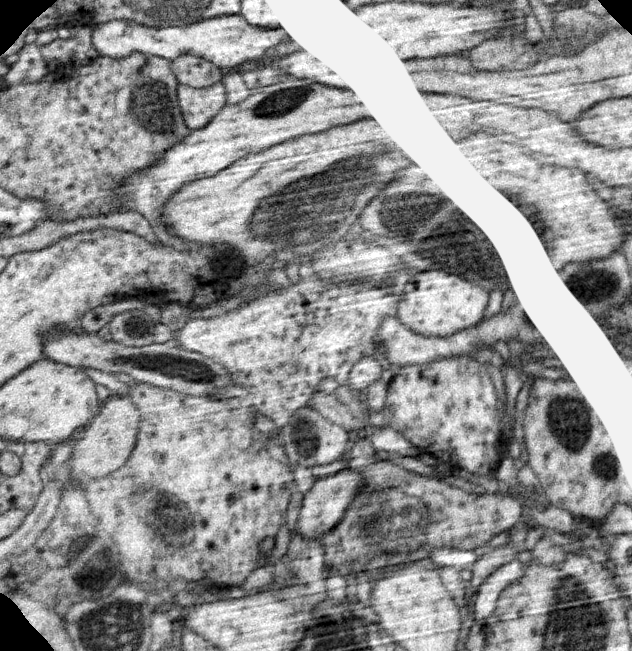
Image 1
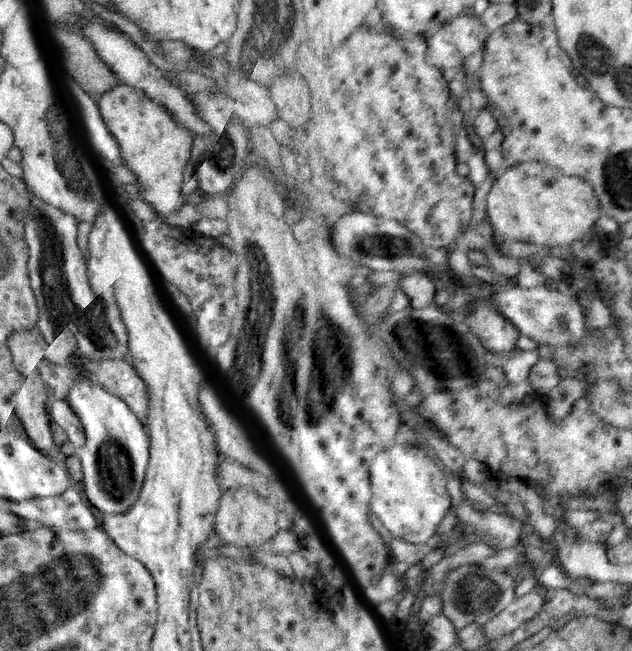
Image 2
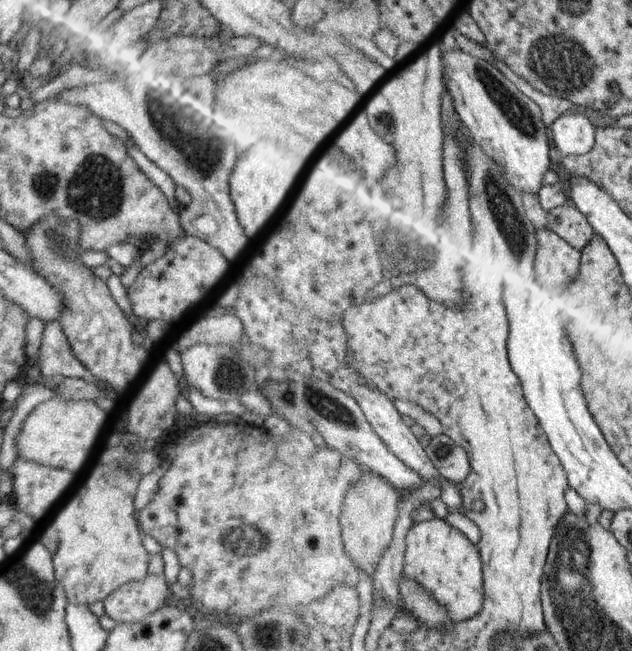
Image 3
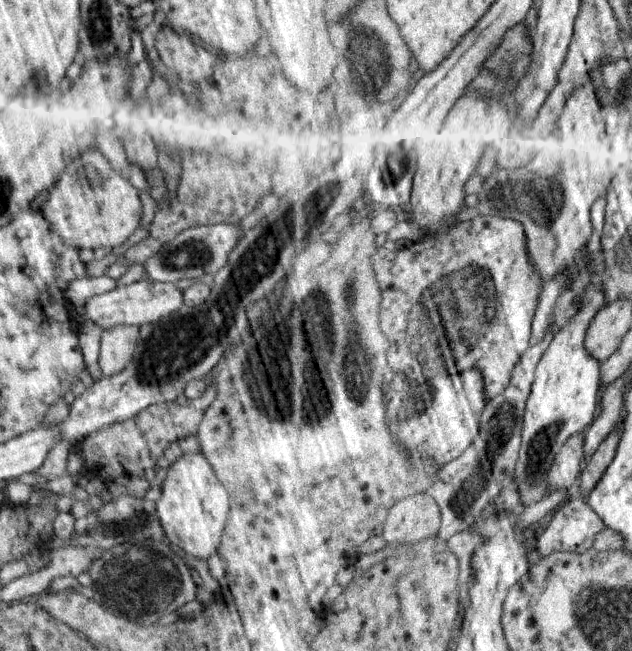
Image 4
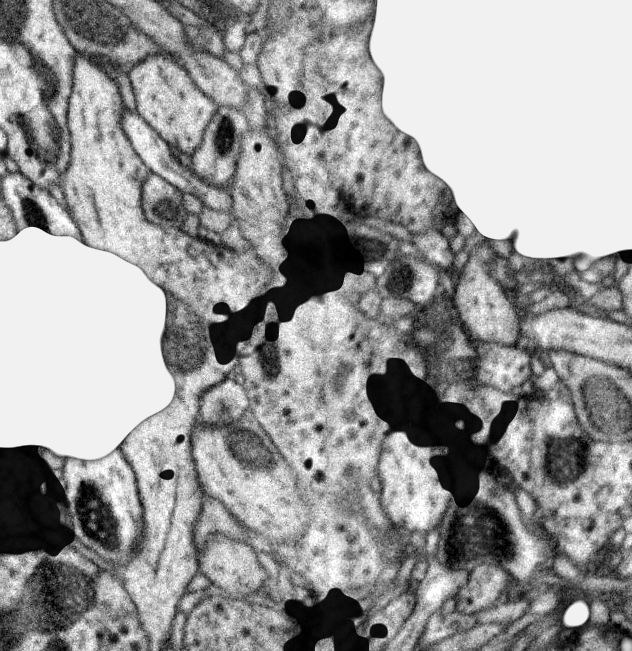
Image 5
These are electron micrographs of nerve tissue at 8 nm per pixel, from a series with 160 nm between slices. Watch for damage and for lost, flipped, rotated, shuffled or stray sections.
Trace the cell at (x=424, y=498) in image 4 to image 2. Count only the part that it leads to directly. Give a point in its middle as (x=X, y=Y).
(x=241, y=519)

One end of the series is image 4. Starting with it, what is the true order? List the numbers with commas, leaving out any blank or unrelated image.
4, 2, 5, 3, 1

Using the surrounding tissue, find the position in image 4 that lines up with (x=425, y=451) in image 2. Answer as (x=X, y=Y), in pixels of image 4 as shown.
(x=182, y=449)

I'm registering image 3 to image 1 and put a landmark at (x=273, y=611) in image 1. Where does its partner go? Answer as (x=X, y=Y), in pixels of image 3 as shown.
(x=114, y=517)

